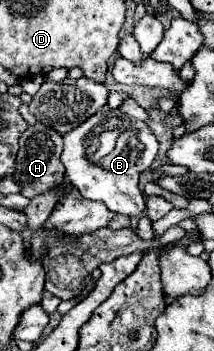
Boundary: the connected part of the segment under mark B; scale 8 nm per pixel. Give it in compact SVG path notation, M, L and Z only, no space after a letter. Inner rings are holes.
M102 109L64 135L62 163L68 181L82 193L82 197L102 201L110 211L134 217L142 215L146 209L144 197L138 189L138 177L142 171L150 169L156 153L158 141L146 123L122 111ZM108 129L112 129L112 133L106 133Z

